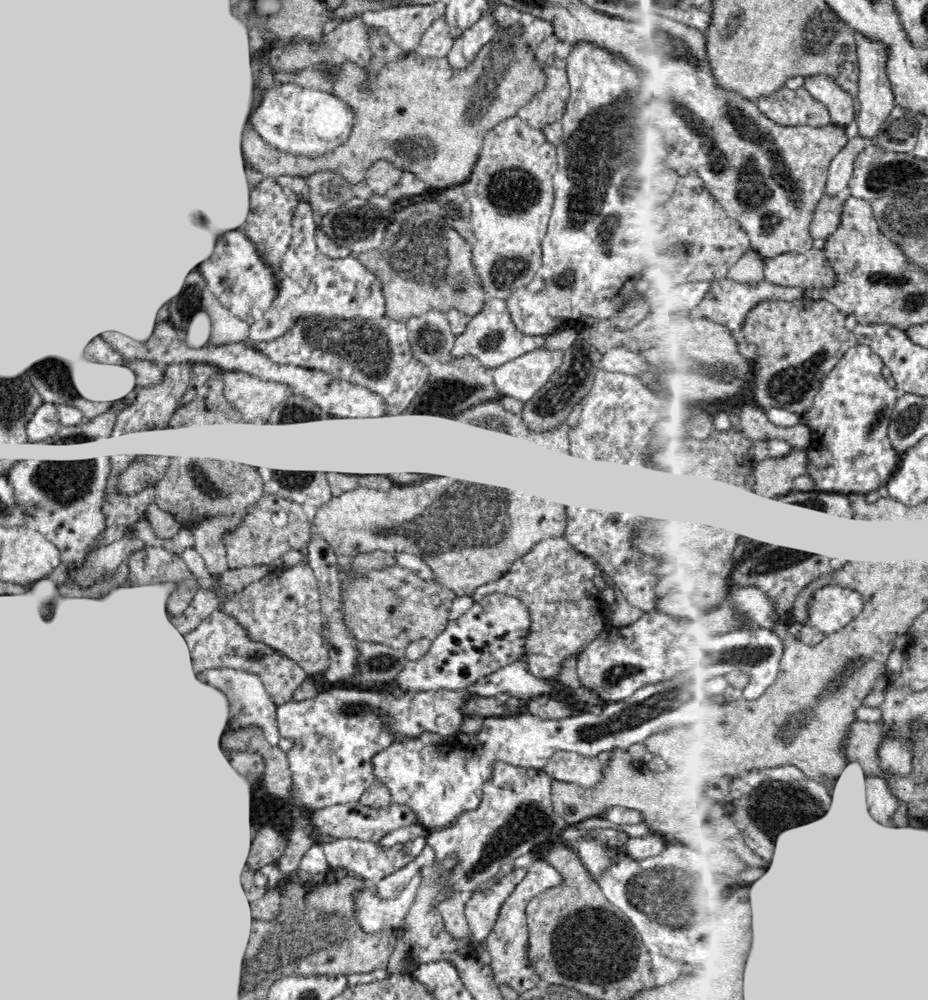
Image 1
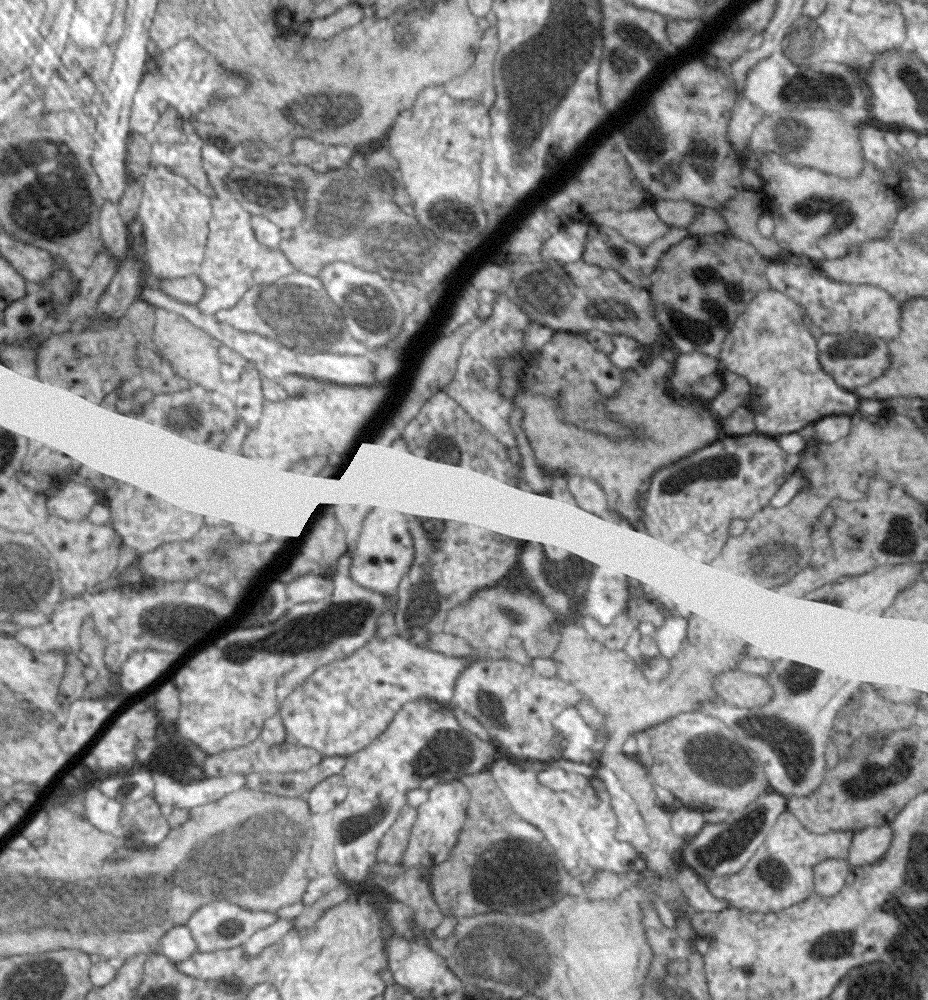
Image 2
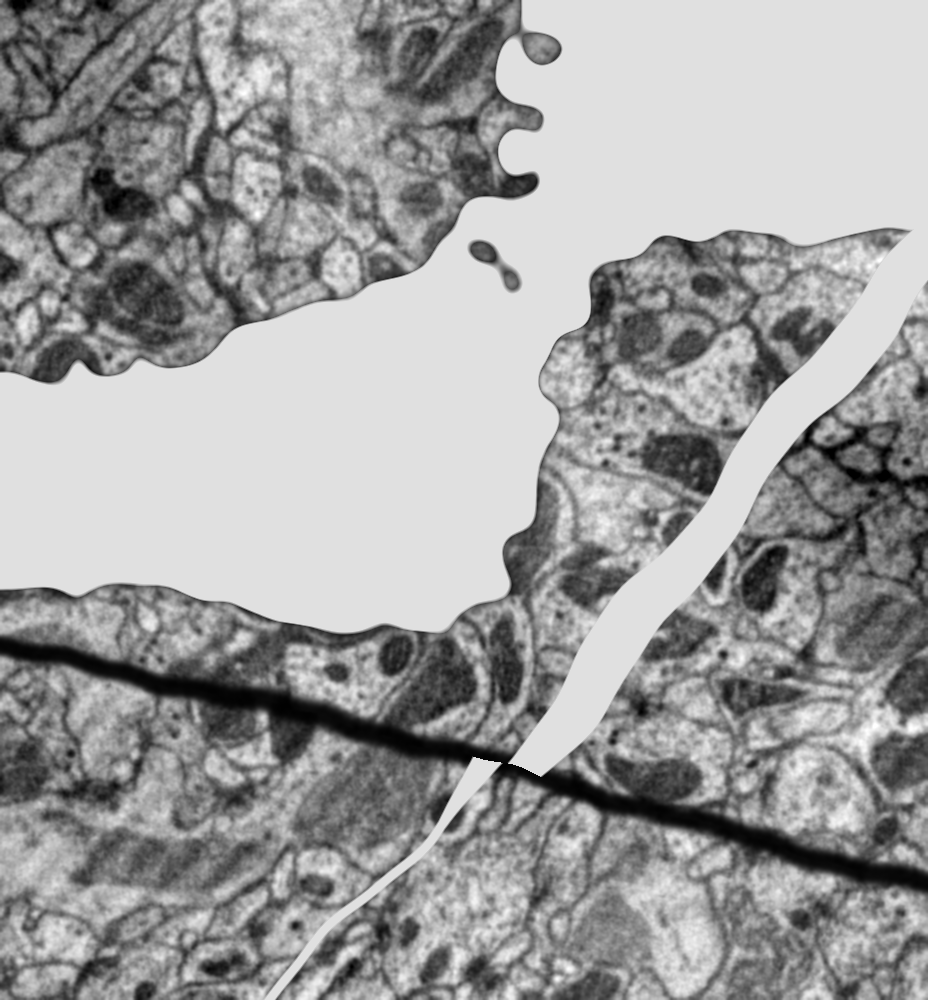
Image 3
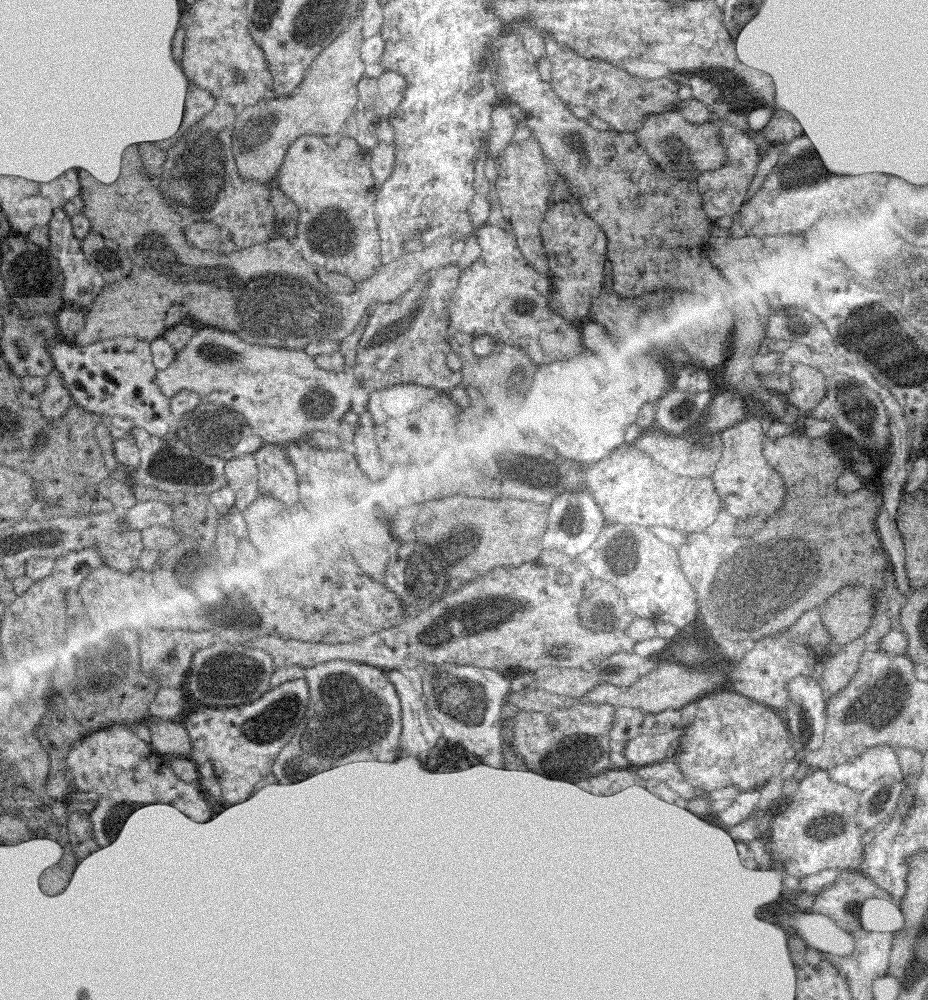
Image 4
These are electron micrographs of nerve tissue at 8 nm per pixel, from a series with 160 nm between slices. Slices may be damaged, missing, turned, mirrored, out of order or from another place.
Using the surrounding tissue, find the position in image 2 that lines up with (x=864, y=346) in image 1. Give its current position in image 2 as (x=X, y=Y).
(x=778, y=298)

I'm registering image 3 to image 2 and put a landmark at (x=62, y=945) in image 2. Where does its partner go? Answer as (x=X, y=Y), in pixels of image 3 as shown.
(x=163, y=910)

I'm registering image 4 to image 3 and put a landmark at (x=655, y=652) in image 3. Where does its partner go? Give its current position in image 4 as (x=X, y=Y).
(x=535, y=646)

